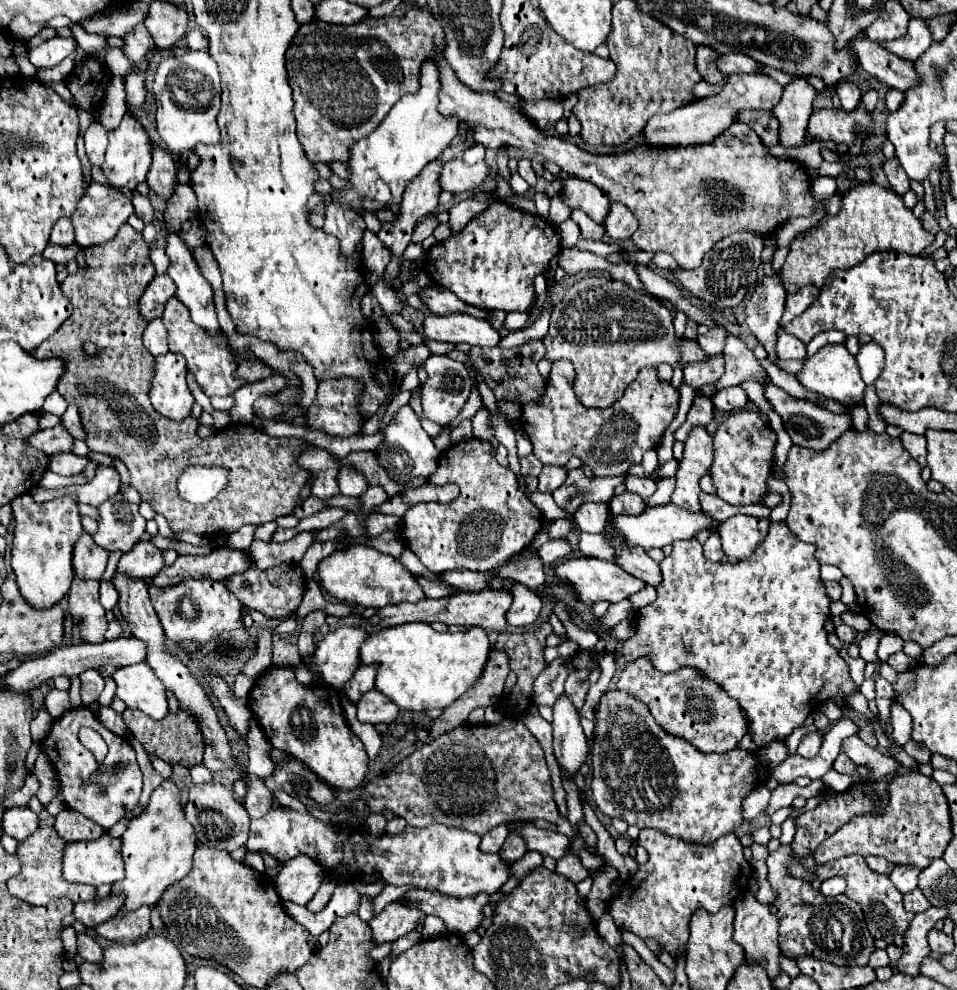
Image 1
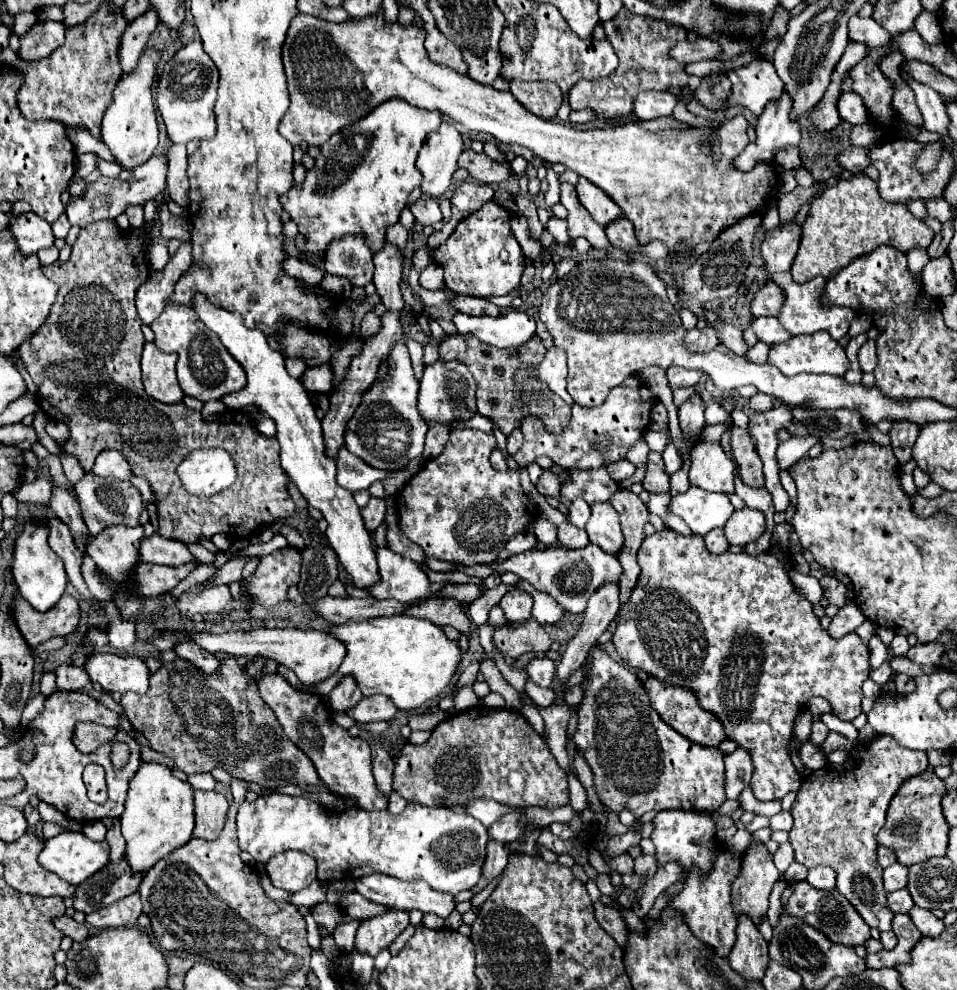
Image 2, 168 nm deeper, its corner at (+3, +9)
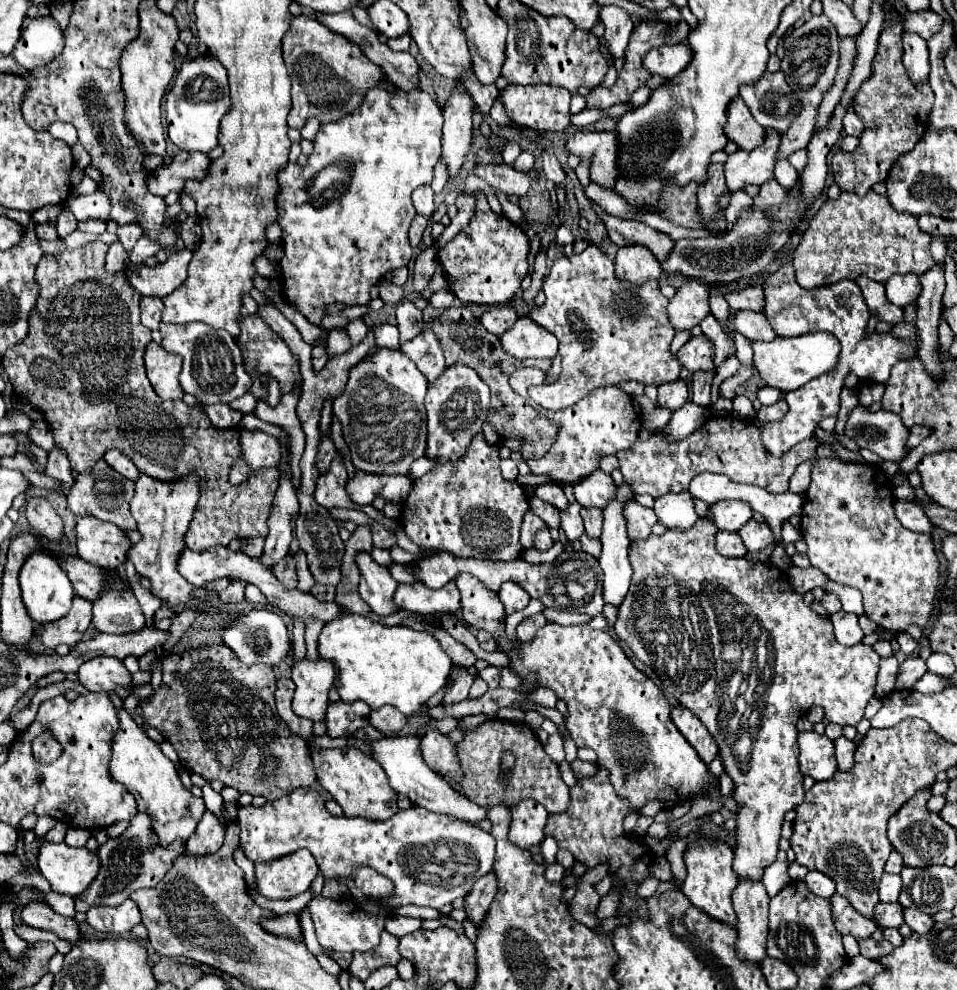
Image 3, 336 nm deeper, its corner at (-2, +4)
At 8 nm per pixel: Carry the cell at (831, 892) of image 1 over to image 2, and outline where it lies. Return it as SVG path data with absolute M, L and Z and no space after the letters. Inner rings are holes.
M816 866L808 870L806 882L812 884L812 888L816 890L832 890L836 884L836 872L828 866Z

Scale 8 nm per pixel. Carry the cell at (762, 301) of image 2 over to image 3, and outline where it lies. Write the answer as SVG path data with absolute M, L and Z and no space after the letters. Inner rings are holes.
M757 285L757 287L749 287L741 293L727 293L725 295L731 311L757 311L757 313L763 313L765 309L765 295L763 295L763 287Z

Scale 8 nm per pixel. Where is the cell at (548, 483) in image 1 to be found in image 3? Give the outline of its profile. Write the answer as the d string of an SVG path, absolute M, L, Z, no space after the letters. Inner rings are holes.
M531 497L529 505L531 505L531 511L537 513L549 527L559 529L559 509L555 505L551 505L547 501L541 501L539 497Z

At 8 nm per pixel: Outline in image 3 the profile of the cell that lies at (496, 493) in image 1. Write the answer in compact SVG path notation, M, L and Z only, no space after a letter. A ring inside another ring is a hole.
M477 433L467 447L467 453L459 461L447 461L435 465L429 473L415 479L407 501L401 507L401 523L407 537L421 549L429 549L433 555L443 551L455 557L477 557L477 559L499 559L513 561L521 557L519 529L523 515L529 511L529 499L523 487L515 481L505 481L499 471L499 445L487 443L483 433Z

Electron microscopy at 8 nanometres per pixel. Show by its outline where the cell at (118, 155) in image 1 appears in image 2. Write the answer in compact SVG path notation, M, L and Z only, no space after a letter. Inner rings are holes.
M146 48L140 54L138 66L130 74L122 74L118 80L112 102L106 108L102 120L102 140L112 150L116 160L124 170L132 170L144 164L158 146L158 122L156 122L156 108L152 98L152 82L156 76L156 66L160 62L160 52L154 48Z

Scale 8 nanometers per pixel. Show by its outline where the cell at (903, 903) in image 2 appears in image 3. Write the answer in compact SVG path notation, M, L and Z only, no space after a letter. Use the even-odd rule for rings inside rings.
M879 903L875 921L879 927L899 927L903 923L903 905L895 903Z

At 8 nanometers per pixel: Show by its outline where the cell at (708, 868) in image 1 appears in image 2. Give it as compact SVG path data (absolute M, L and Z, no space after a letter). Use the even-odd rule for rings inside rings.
M668 810L668 812L660 812L654 818L654 832L652 832L652 840L656 846L656 856L660 864L666 864L668 860L678 860L682 864L682 878L678 884L670 886L666 892L668 894L678 894L684 886L684 878L686 872L692 866L698 866L702 872L708 872L710 866L714 864L716 856L718 856L718 846L716 846L716 828L710 816L702 814L702 812L684 812L684 810Z

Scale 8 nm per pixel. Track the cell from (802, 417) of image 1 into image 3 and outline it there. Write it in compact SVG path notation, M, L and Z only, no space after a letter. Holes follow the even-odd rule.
M857 405L845 421L845 435L859 447L871 449L883 459L899 461L905 457L905 441L909 429L901 419L889 411L871 411L865 405Z

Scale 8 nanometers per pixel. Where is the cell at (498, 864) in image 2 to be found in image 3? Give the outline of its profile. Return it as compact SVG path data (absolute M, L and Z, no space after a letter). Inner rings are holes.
M489 871L473 885L471 893L465 897L467 915L475 925L479 925L481 917L485 917L495 893L497 893L497 877L495 877L495 871Z

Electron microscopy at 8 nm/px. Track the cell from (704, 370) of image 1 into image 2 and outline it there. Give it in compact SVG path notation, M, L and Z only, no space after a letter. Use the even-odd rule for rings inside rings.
M668 368L666 370L670 390L694 386L700 380L700 376L702 376L702 372L698 372L698 370L684 370L684 368Z

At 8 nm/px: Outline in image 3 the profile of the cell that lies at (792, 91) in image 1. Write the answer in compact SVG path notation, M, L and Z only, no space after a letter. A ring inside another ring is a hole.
M767 129L765 143L753 151L735 151L725 163L725 179L731 191L739 191L745 185L763 185L775 179L773 169L777 163L777 151L781 145L781 133Z

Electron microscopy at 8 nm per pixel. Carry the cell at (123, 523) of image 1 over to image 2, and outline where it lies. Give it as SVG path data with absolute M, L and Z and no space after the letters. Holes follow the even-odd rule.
M88 472L88 474L84 474L84 478L80 482L74 484L74 494L76 494L80 510L82 510L82 520L88 526L90 534L96 534L102 528L112 526L112 524L136 526L138 516L144 510L144 504L140 500L140 492L130 482L122 482L122 480L116 480L112 476L100 478L100 476Z

